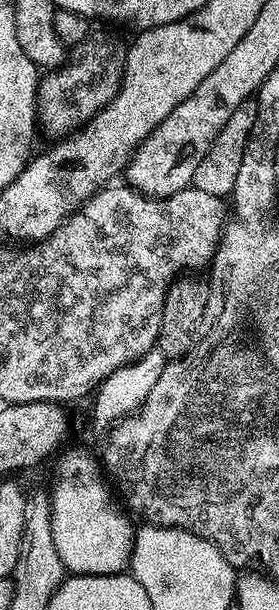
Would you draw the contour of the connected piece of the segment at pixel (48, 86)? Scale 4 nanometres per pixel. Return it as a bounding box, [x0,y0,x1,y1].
[38,35,125,134]

